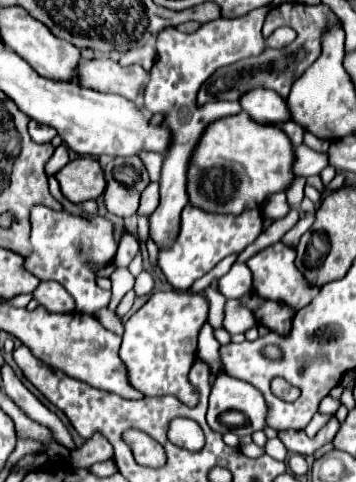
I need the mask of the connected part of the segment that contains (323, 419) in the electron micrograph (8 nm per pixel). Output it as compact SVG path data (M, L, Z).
M315 414L313 420L309 422L309 426L305 428L305 434L307 434L307 436L315 436L331 418L333 418L333 414Z

